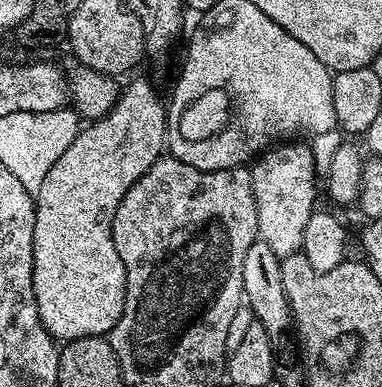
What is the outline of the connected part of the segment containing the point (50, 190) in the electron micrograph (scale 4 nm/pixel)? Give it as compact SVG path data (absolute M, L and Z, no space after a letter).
M135 78L128 86L124 85L120 89L117 104L113 104L113 108L106 116L94 119L90 124L84 125L80 129L78 136L73 140L73 144L69 144L69 148L65 148L65 152L61 152L61 156L57 156L57 164L53 164L53 168L49 168L49 172L45 172L45 180L41 180L41 188L34 191L33 296L37 302L37 312L41 318L41 324L51 333L52 338L58 340L60 343L66 344L85 336L110 335L112 328L117 324L117 320L121 320L121 312L125 308L127 281L125 280L125 264L121 264L121 256L117 256L117 248L111 239L113 216L117 212L117 208L121 204L125 192L129 192L129 188L133 188L136 180L141 176L145 176L145 172L149 172L151 165L164 153L166 137L167 107L164 99L159 99L159 94L151 87L149 79Z

